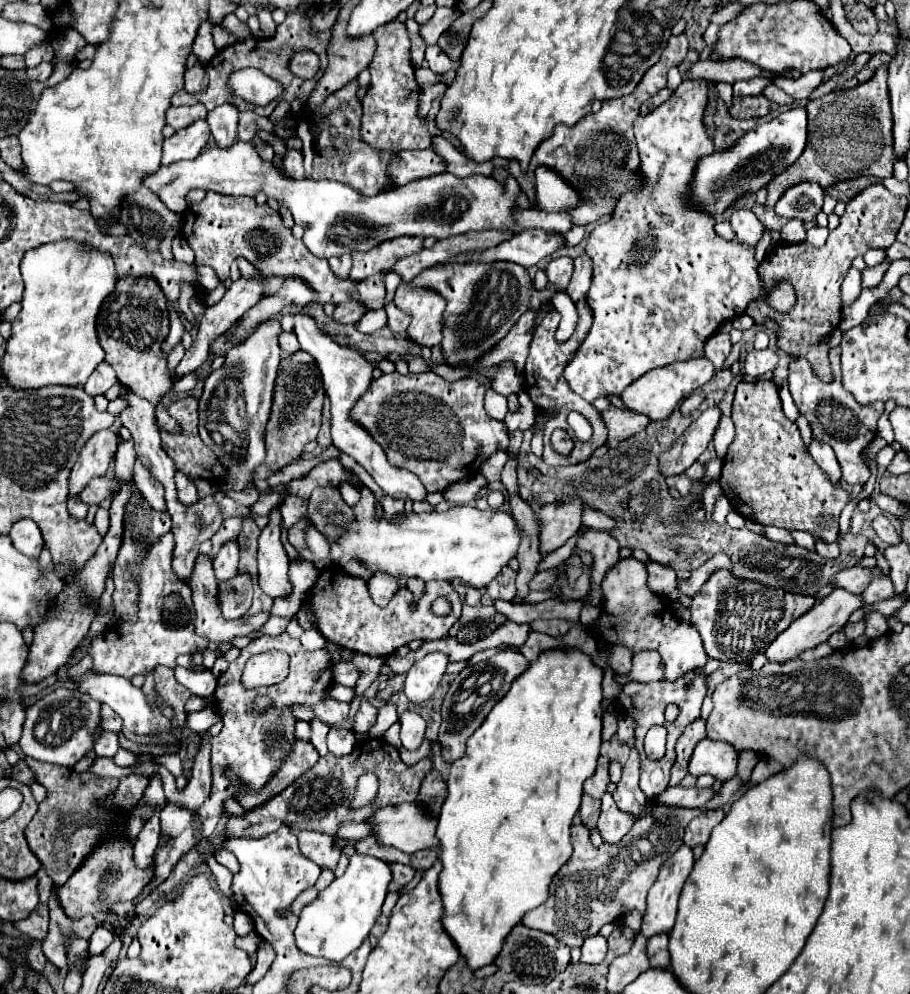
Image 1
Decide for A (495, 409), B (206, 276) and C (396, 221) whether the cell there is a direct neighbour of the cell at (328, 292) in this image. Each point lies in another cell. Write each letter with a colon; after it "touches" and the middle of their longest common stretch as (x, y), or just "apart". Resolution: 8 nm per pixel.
A: apart
B: touches (211, 269)
C: touches (230, 195)

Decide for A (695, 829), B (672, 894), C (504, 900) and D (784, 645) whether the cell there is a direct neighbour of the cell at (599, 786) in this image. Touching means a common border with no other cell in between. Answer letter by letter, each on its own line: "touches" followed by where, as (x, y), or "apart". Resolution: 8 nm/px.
A: apart
B: apart
C: touches (592, 774)
D: apart

